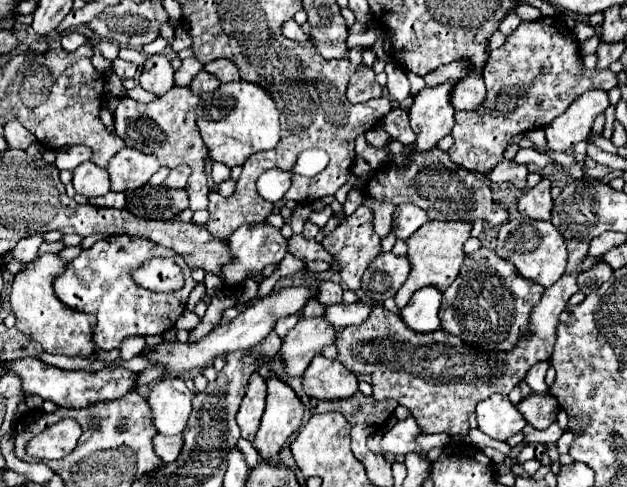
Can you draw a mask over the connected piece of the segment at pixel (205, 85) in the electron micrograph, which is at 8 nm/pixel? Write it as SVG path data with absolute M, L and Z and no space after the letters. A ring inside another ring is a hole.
M201 70L195 78L193 78L193 82L191 82L191 90L195 92L195 94L203 94L203 92L213 92L215 88L219 88L219 80L213 76L213 74L209 74L209 72L205 72L205 70Z

